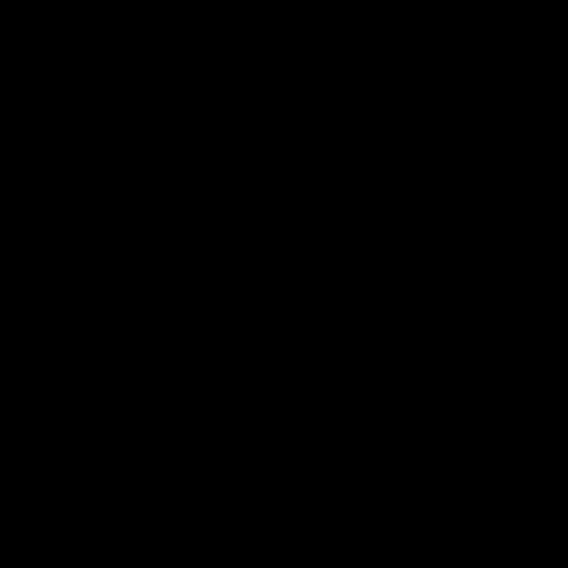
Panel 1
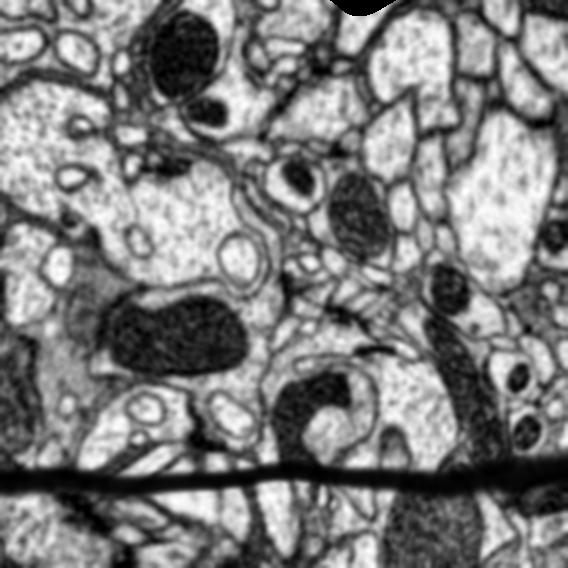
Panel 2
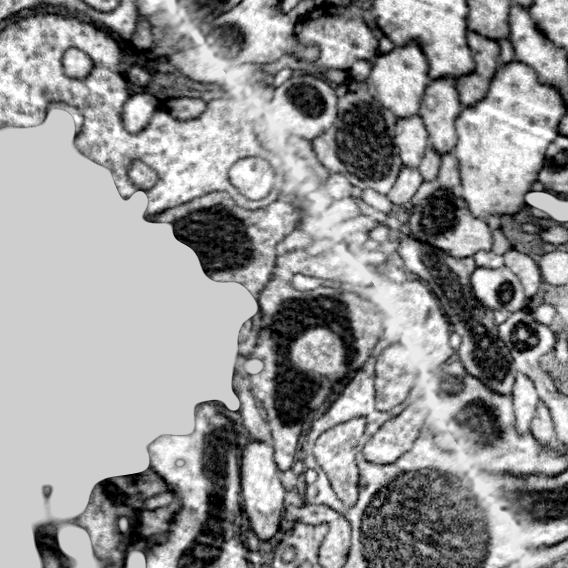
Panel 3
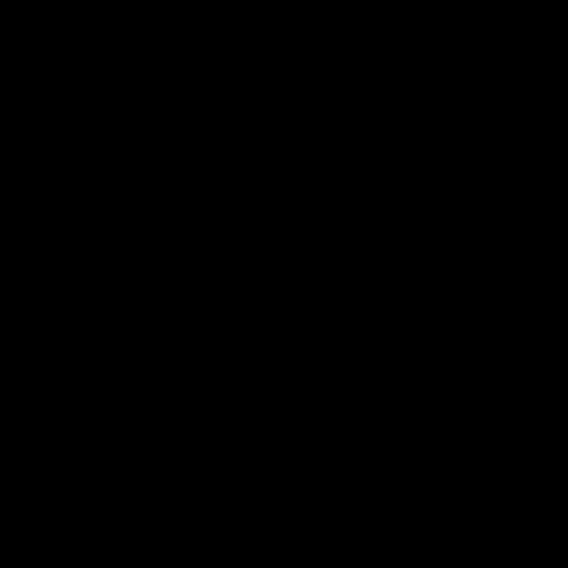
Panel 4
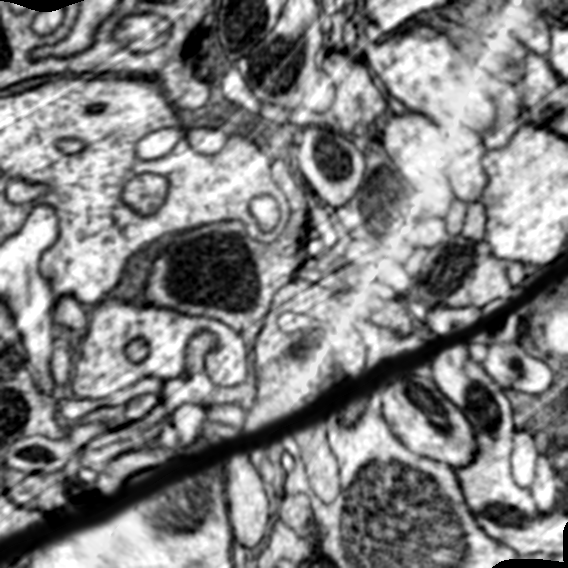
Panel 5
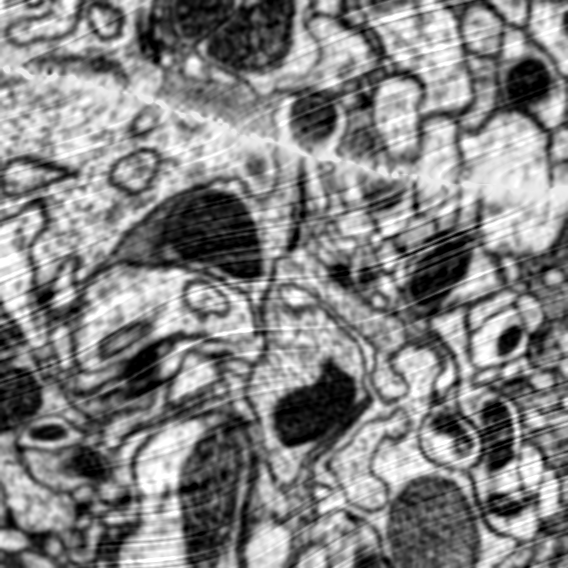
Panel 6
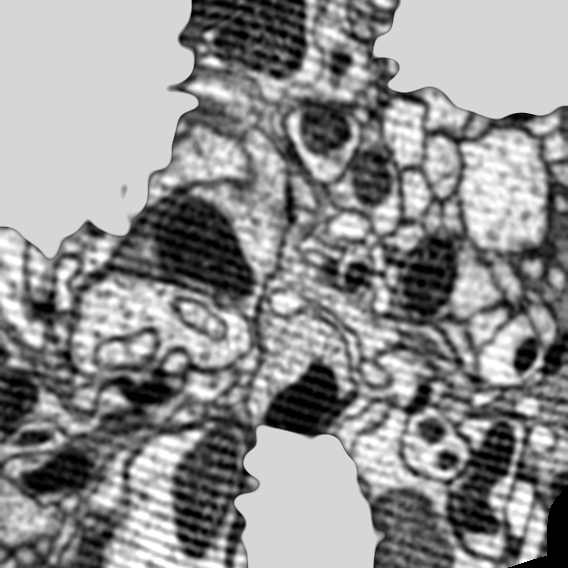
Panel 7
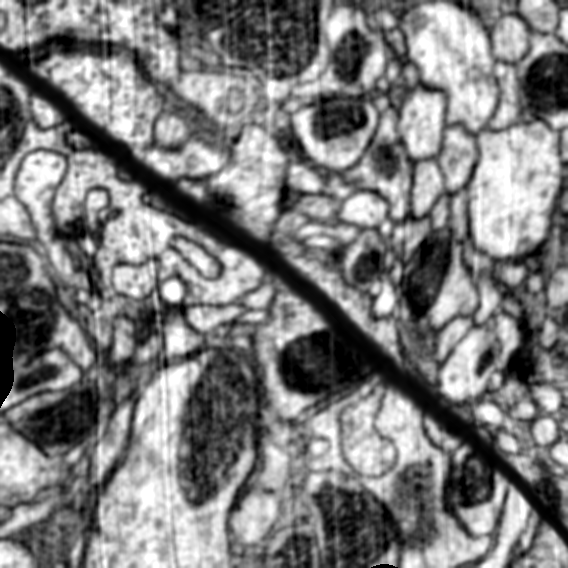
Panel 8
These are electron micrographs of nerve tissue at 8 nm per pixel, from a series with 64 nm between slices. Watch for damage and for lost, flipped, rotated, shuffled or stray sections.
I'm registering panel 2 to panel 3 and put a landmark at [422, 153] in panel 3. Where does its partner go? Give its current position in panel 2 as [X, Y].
[416, 228]

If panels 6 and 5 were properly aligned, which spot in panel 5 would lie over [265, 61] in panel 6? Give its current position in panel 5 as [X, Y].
[289, 93]

